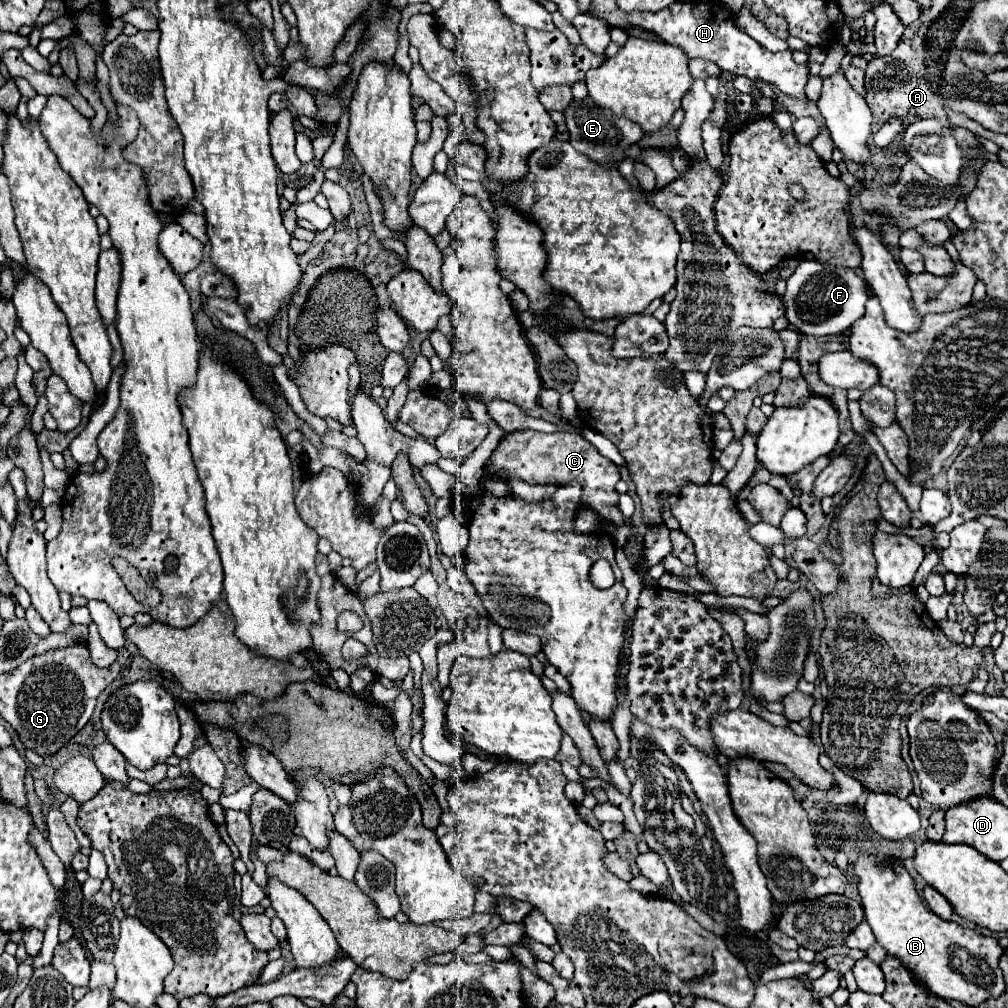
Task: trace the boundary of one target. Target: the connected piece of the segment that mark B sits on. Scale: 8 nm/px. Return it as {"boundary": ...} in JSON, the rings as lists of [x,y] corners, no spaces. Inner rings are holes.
{"boundary":[[[861,854],[859,860],[853,864],[853,870],[857,876],[857,890],[863,900],[865,920],[871,926],[877,942],[887,950],[889,956],[897,958],[915,978],[923,980],[925,988],[931,994],[943,1000],[961,1000],[971,1006],[979,1006],[987,998],[1003,994],[1005,982],[1003,982],[1003,972],[999,968],[999,956],[1003,954],[1003,948],[999,946],[999,942],[991,936],[981,936],[971,928],[963,928],[955,922],[945,922],[939,916],[935,916],[925,906],[925,900],[919,896],[915,880],[905,870],[901,858]]]}

